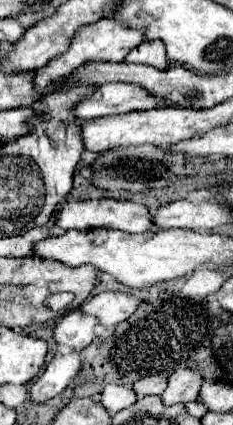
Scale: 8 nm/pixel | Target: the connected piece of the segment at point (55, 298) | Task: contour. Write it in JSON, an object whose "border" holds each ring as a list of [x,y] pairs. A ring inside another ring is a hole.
{"border":[[[62,292],[50,295],[45,305],[53,311],[64,311],[64,309],[68,309],[68,305],[72,303],[74,299],[74,295],[69,292]]]}

